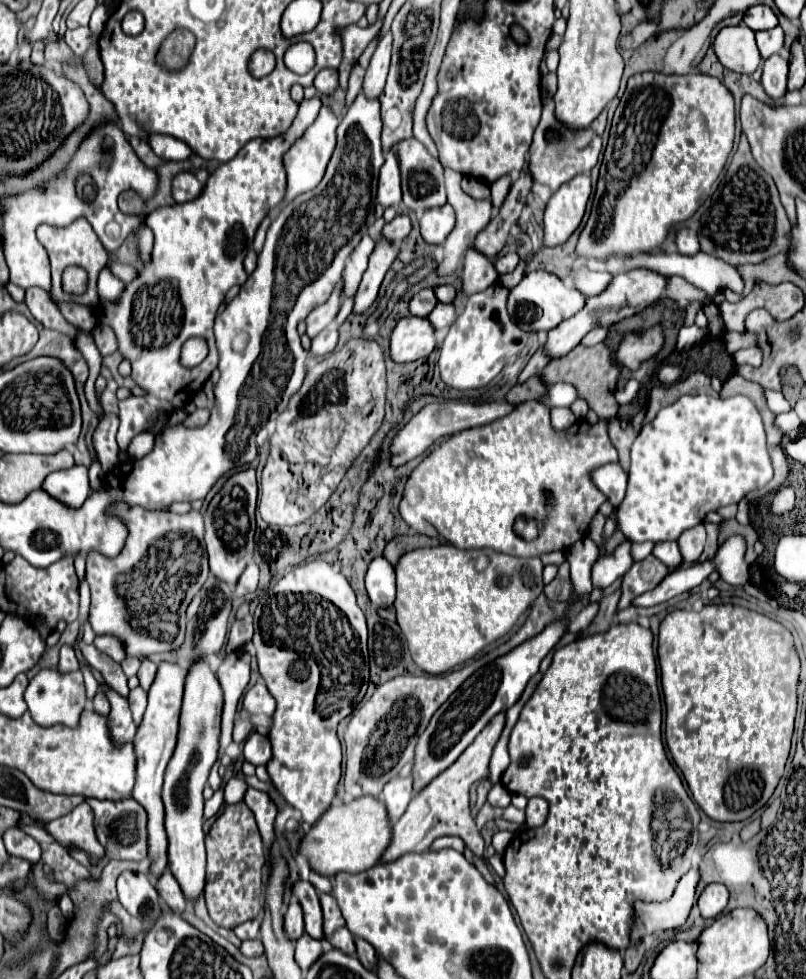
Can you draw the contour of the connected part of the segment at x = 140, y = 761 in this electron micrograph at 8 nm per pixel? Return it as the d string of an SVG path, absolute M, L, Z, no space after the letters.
M163 662L159 666L155 682L149 690L149 706L145 710L145 718L141 720L141 726L137 728L137 736L133 740L133 750L137 754L137 778L133 786L133 798L147 810L147 816L149 816L149 856L153 860L151 864L153 878L157 878L167 866L167 836L163 828L165 812L161 802L161 786L163 786L165 766L177 744L177 718L181 712L185 674L187 670L179 664Z

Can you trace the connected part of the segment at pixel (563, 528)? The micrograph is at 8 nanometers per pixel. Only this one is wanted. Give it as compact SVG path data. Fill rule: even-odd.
M529 400L529 402L521 402L517 404L517 410L513 410L513 414L507 414L505 418L497 418L497 422L489 422L485 426L477 426L477 428L469 428L469 430L463 430L463 432L457 432L453 436L449 436L443 444L439 444L433 452L429 452L421 462L419 466L411 472L407 484L405 484L405 490L403 490L403 498L401 498L401 504L399 504L399 514L401 518L419 534L427 534L427 536L435 536L439 538L443 544L451 544L455 548L493 548L497 552L505 552L505 554L511 554L511 556L539 556L543 552L553 552L553 550L559 550L559 552L565 552L569 546L573 546L577 540L581 540L585 534L587 534L587 526L591 522L591 518L595 516L595 512L599 510L599 506L607 500L599 490L597 486L593 484L591 480L591 472L607 462L617 462L617 450L615 446L611 444L609 436L607 436L607 424L605 422L599 422L599 424L589 424L589 422L575 422L571 428L567 430L555 430L551 426L550 409L546 406L541 406L541 402L535 402L535 400ZM517 516L527 516L527 518L533 518L537 524L539 524L539 536L531 542L525 542L523 538L519 538L515 532L513 532L513 522Z

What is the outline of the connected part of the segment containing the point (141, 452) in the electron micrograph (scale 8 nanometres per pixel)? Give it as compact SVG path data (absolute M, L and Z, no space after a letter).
M143 432L139 436L135 436L127 448L127 454L131 458L143 458L145 454L149 454L149 450L153 450L153 434Z

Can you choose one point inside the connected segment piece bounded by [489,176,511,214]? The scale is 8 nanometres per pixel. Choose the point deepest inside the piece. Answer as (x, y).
(499, 189)

